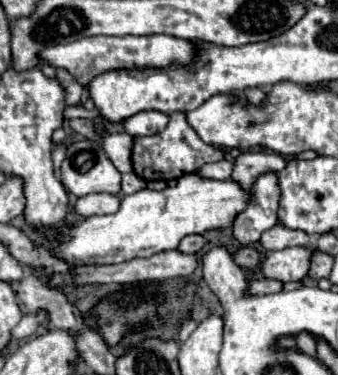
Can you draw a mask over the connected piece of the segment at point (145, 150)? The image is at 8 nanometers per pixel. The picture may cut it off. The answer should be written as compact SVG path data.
M172 113L170 123L162 133L156 133L150 137L136 137L134 147L132 147L134 171L144 181L152 181L152 179L172 181L172 179L178 179L186 173L196 173L202 165L214 163L220 159L224 159L224 153L218 147L204 143L196 135L196 131L186 123L184 113Z

